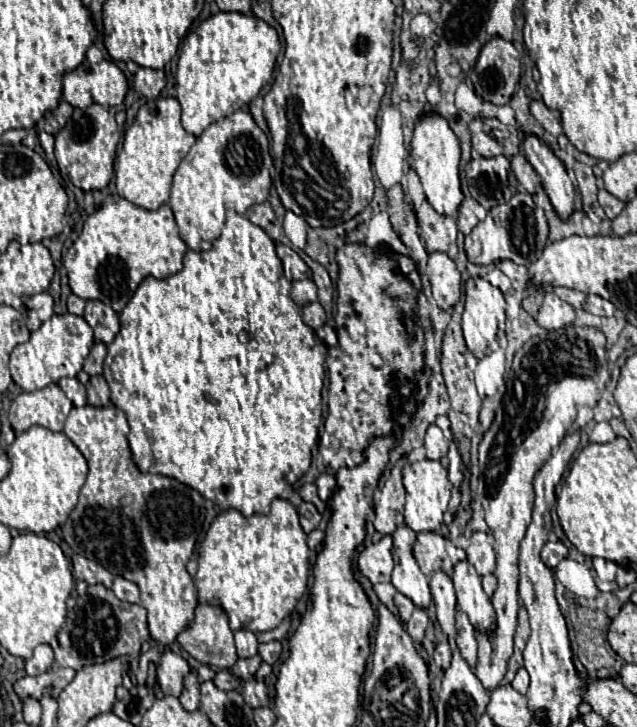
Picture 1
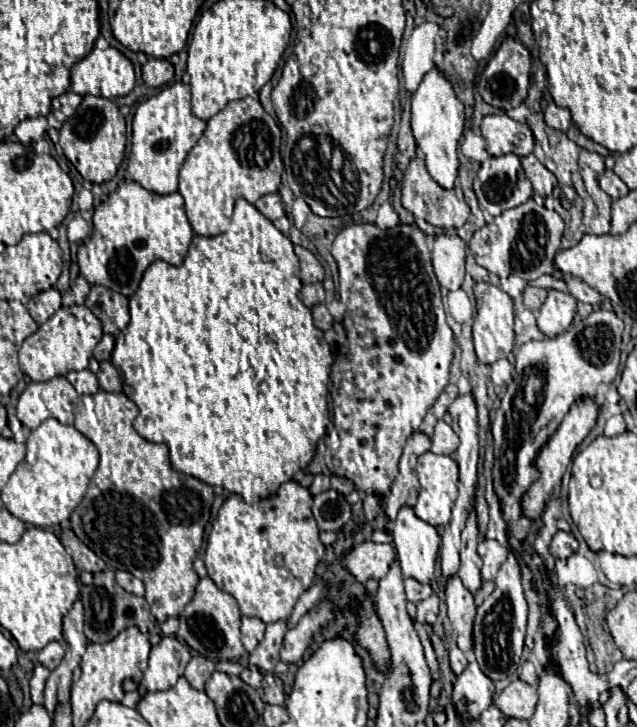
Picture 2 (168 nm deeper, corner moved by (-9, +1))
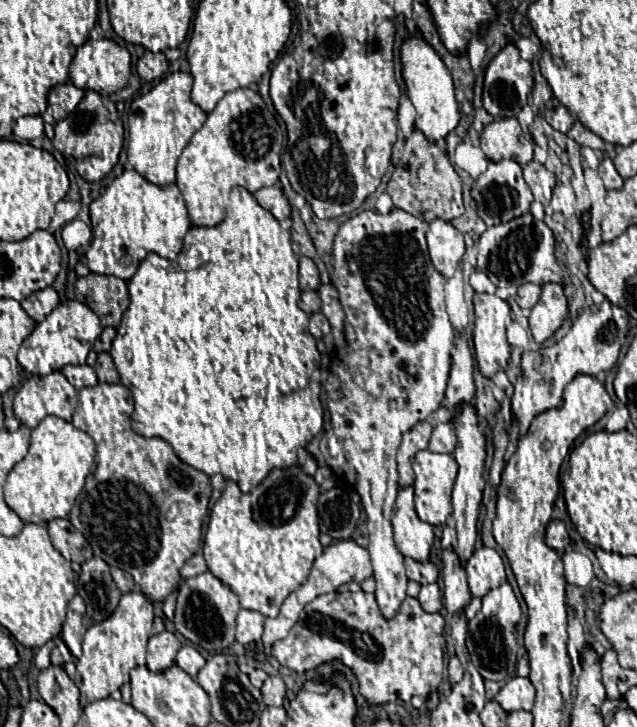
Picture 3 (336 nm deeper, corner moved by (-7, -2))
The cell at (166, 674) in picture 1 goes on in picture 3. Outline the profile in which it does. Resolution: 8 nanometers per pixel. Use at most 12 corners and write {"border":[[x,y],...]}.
{"border":[[173,632],[149,638],[147,668],[165,672],[181,642]]}

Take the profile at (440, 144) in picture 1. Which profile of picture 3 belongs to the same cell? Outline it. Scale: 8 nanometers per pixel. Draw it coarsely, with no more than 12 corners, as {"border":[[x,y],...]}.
{"border":[[421,38],[401,46],[415,128],[433,144],[459,124],[453,78]]}

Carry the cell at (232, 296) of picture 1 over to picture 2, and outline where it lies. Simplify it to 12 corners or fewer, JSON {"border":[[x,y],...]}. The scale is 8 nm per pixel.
{"border":[[293,243],[153,261],[111,363],[135,431],[251,505],[307,469],[333,355]]}

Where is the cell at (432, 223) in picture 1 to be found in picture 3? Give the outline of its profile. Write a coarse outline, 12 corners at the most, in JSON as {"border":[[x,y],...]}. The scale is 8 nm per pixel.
{"border":[[417,130],[387,184],[399,210],[433,222],[465,212],[445,148]]}

